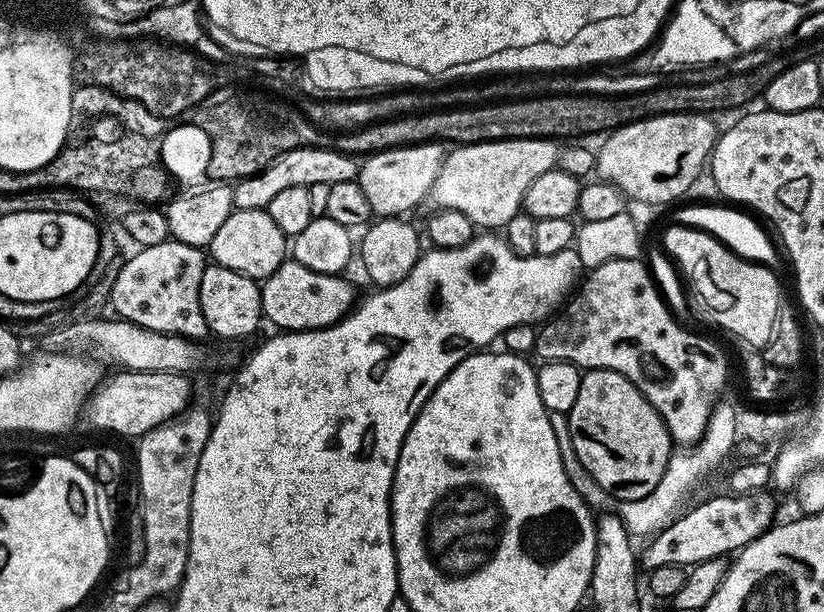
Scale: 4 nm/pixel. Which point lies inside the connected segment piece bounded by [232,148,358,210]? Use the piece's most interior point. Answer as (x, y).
(305, 167)

